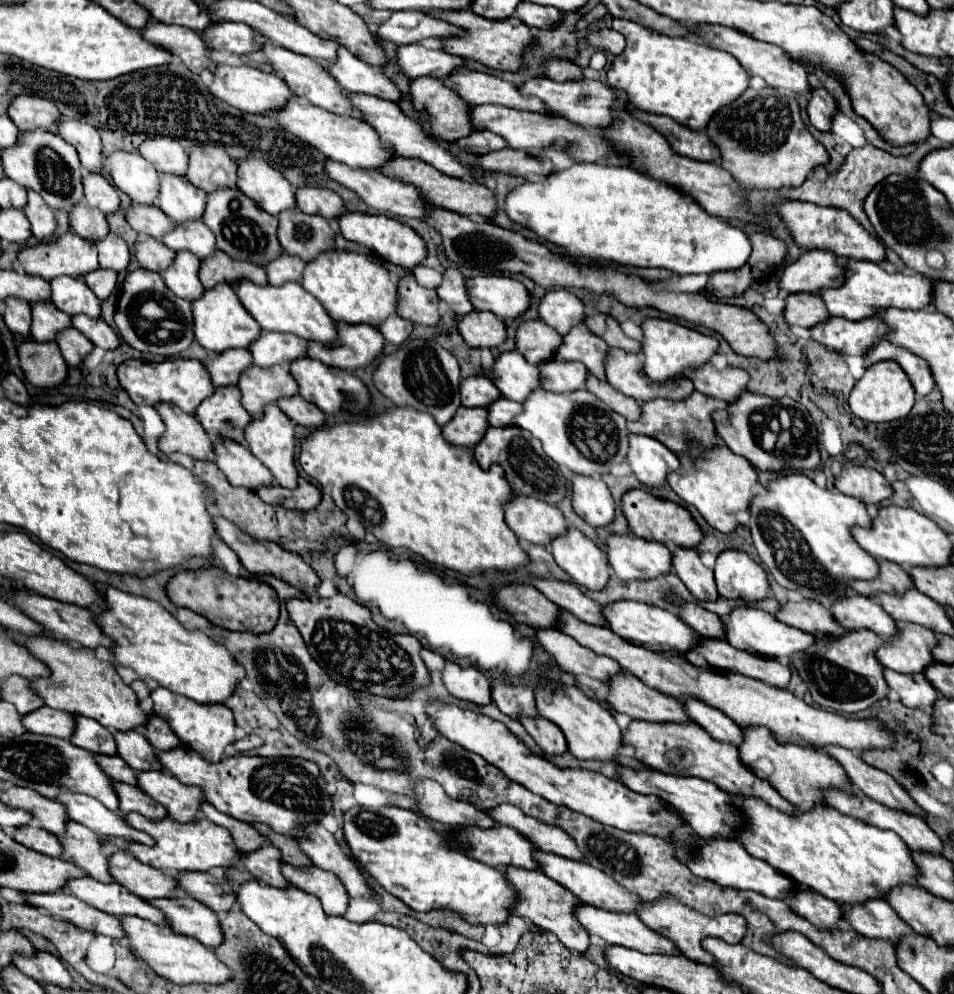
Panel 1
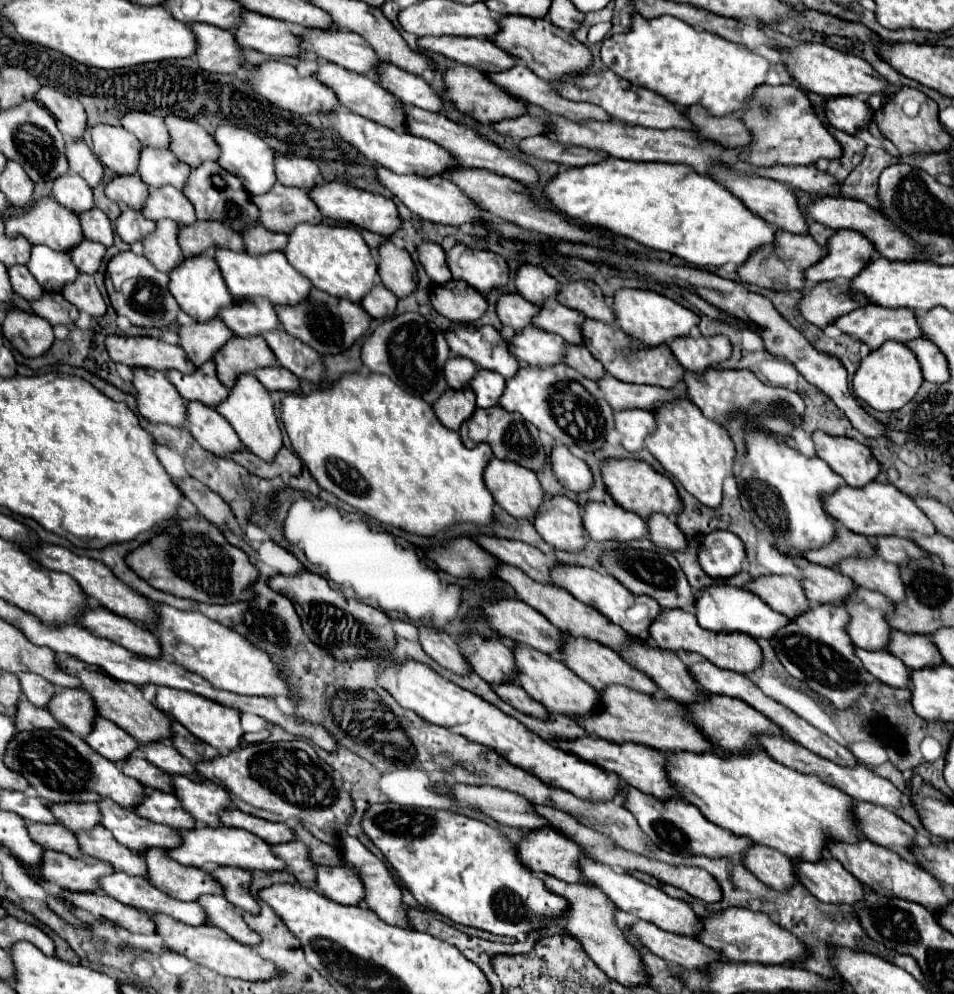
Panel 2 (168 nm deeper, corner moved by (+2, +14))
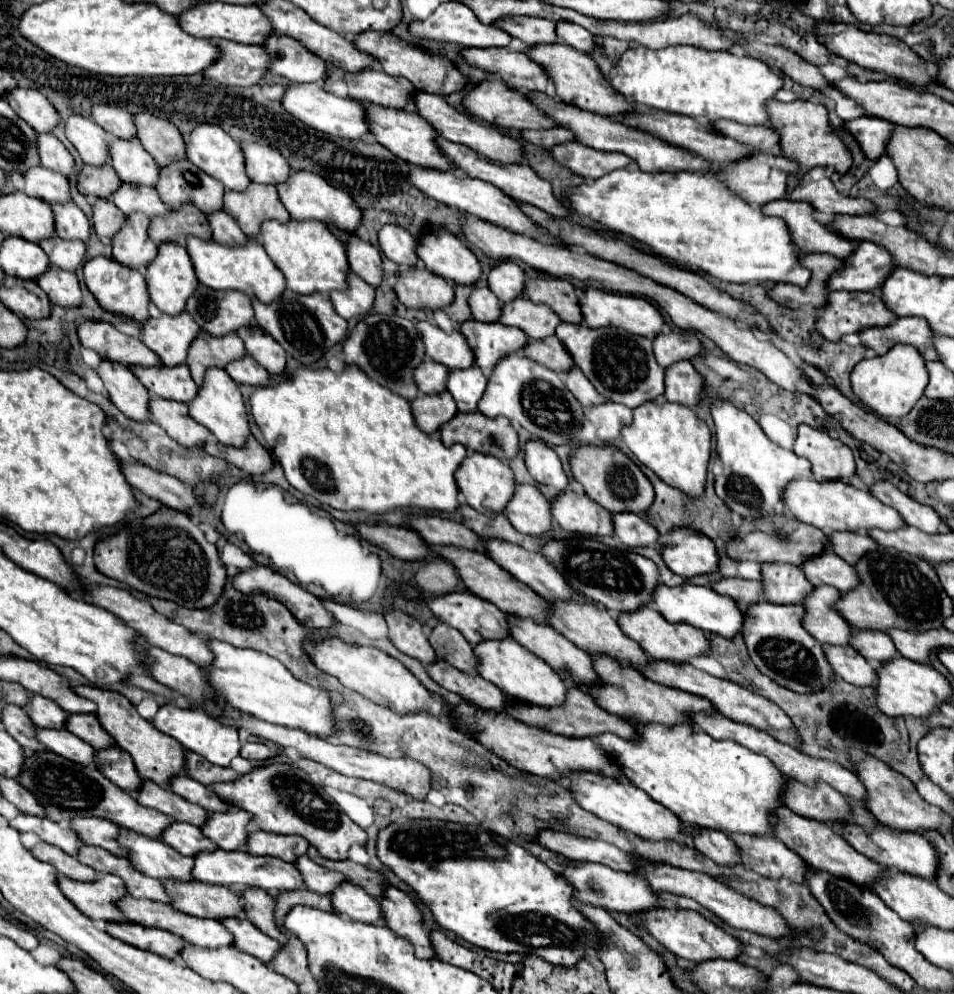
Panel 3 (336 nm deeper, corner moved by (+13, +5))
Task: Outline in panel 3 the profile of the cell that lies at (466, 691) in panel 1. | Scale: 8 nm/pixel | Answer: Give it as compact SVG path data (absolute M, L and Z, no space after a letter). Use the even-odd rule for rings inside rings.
M387 611L385 621L389 627L391 643L405 655L419 659L421 663L433 663L437 659L431 643L421 631L421 623L403 611Z

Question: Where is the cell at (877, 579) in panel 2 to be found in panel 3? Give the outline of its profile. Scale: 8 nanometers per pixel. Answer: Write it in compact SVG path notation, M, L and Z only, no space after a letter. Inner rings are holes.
M821 553L821 557L813 557L801 565L807 581L811 585L833 585L839 591L849 591L859 585L859 577L855 569L845 563L841 557L833 553Z

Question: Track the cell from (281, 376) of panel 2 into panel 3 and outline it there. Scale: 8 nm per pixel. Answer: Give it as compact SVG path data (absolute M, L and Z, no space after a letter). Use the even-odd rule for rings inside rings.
M245 355L233 363L227 363L225 371L237 383L247 383L253 387L261 387L261 385L269 383L269 373L257 361L253 361L253 357L249 357L249 355Z

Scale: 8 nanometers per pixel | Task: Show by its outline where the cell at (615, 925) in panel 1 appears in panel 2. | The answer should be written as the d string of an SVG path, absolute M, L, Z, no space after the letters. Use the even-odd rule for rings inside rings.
M632 920L624 926L624 930L632 932L650 952L664 958L668 964L676 964L682 968L704 968L712 960L718 960L720 954L712 948L706 948L692 936L680 936L674 932L666 932L656 928L656 924L646 920Z

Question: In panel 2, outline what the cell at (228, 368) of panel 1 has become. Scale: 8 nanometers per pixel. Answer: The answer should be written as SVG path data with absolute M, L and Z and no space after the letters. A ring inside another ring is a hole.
M220 318L206 324L180 326L180 346L196 366L208 362L232 336L234 332L228 332Z

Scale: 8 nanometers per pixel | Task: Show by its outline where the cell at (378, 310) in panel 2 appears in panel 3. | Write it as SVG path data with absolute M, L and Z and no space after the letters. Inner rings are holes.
M349 273L347 275L347 289L337 291L337 293L329 293L329 299L331 299L335 311L343 319L363 317L373 307L375 289L369 283L365 283L361 277L357 277L355 273Z

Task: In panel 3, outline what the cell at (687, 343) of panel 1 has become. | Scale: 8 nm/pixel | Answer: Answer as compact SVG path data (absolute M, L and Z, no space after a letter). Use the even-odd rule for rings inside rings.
M587 287L583 291L583 295L579 297L579 307L581 307L583 323L589 327L595 327L595 329L617 325L617 327L627 329L627 331L641 335L641 337L655 337L657 333L661 333L661 327L663 327L661 313L647 299L633 297L633 295L617 295L617 293L609 293L603 289Z

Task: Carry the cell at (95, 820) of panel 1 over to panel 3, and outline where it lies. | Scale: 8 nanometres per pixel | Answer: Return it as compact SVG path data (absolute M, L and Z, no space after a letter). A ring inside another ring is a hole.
M121 829L121 845L129 851L129 861L149 877L171 879L177 883L193 881L191 869L195 865L193 857L181 857L173 847L161 843L159 839L149 839L129 829Z

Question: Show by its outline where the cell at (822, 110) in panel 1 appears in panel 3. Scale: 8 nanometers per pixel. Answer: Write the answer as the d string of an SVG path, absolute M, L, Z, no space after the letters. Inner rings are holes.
M863 115L859 119L847 121L847 127L851 129L851 133L859 141L863 153L871 161L877 161L879 157L887 155L887 141L889 141L889 137L895 129L893 123L889 123L885 119L879 119L879 117Z

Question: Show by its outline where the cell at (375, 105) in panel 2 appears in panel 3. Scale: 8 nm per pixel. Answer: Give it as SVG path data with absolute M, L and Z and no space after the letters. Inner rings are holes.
M365 103L365 107L369 113L367 123L369 123L371 133L393 155L401 157L403 161L407 161L411 165L425 165L431 169L455 169L455 165L449 161L449 157L445 157L445 153L441 153L441 149L435 143L439 133L435 133L435 129L431 125L427 125L427 121L419 113L383 109L381 105L373 105L373 103Z

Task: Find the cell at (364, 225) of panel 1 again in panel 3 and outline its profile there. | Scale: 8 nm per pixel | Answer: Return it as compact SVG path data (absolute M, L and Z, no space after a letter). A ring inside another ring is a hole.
M301 171L291 173L287 181L277 185L277 193L279 193L281 203L289 211L291 219L299 219L299 221L303 221L303 219L319 219L323 223L333 223L339 229L349 231L349 233L353 233L361 223L361 213L357 211L355 201L345 191L333 189L331 185L327 185L321 175L301 173Z

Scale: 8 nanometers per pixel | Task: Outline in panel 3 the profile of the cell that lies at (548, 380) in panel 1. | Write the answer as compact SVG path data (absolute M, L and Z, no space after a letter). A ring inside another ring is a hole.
M465 321L459 325L461 335L465 335L473 355L475 365L483 369L483 373L491 371L497 361L517 349L523 349L527 343L527 335L517 327L505 327L501 323L481 323L481 321Z

